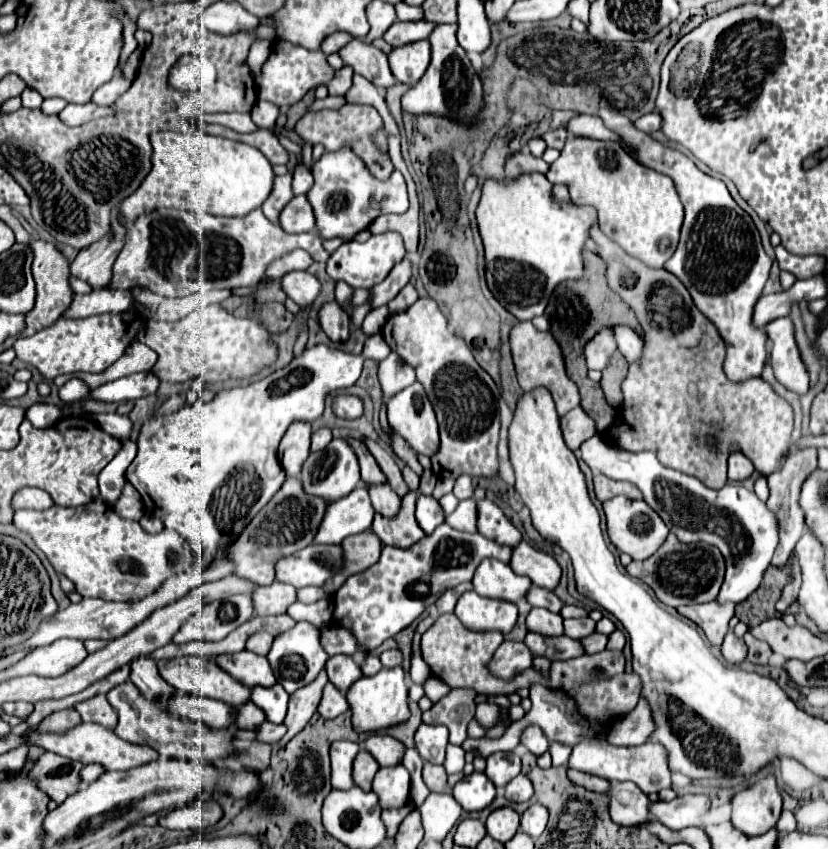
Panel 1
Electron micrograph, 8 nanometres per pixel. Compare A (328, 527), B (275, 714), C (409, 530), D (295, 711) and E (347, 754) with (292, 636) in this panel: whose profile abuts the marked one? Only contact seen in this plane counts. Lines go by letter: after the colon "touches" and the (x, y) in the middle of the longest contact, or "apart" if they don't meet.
A: apart
B: touches (283, 687)
C: apart
D: touches (307, 684)
E: apart

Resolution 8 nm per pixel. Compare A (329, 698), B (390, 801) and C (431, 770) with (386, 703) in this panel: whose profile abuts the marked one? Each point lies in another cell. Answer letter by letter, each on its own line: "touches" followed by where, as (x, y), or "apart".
A: touches (347, 701)
B: apart
C: apart

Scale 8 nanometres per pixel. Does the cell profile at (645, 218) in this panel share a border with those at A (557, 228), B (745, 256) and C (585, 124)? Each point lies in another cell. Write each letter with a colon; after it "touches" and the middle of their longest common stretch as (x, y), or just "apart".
A: touches (588, 205)
B: touches (675, 188)
C: touches (596, 139)

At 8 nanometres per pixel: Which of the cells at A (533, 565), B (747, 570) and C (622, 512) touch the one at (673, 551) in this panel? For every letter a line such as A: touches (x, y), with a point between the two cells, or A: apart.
A: apart
B: touches (707, 544)
C: touches (654, 552)

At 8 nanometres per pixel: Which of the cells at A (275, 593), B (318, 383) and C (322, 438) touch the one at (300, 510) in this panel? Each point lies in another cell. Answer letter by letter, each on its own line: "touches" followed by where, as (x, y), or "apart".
A: touches (266, 584)
B: touches (247, 525)
C: apart

